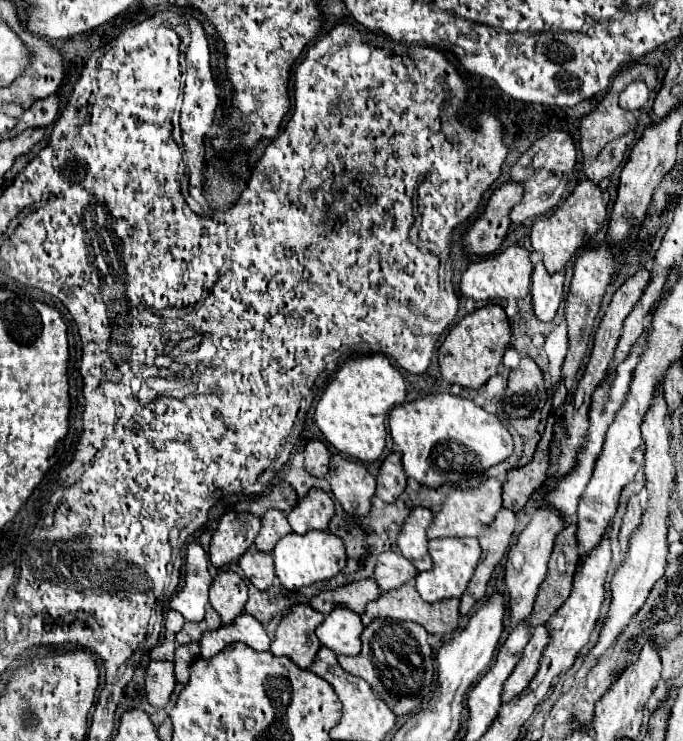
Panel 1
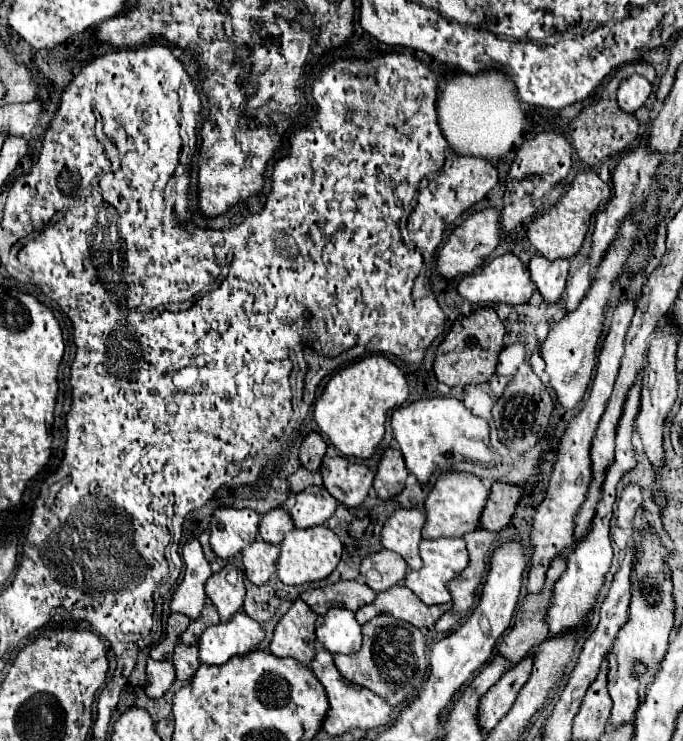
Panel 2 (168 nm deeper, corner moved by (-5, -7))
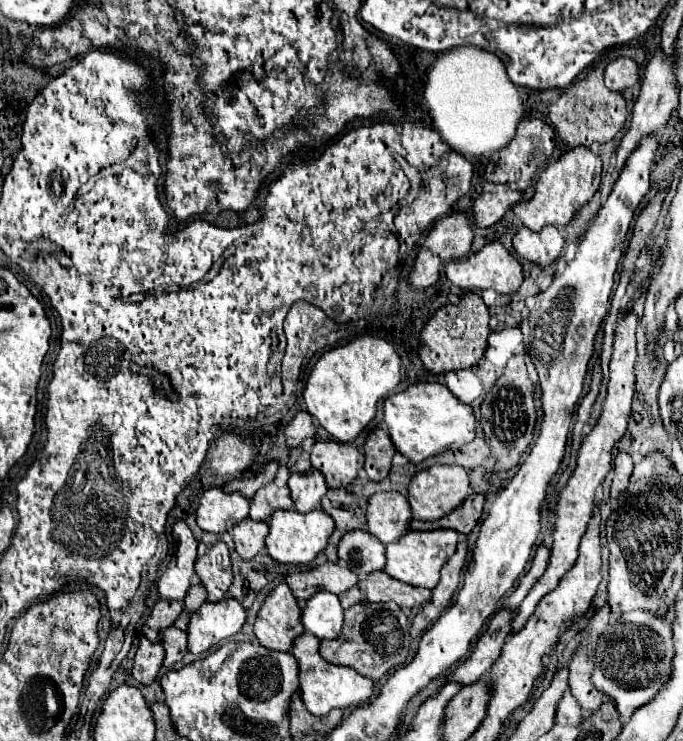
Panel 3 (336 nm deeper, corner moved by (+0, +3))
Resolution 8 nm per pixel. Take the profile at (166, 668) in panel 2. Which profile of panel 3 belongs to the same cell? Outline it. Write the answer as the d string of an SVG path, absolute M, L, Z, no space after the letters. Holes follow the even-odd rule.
M140 636L140 644L134 656L132 676L140 684L152 684L162 668L162 660L164 660L164 648L160 644L150 642L146 636Z

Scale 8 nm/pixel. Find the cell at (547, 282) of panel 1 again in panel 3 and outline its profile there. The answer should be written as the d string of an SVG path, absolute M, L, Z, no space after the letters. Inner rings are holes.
M518 226L518 232L512 238L512 246L522 258L550 266L560 256L564 238L556 226L544 226L538 232L526 226Z

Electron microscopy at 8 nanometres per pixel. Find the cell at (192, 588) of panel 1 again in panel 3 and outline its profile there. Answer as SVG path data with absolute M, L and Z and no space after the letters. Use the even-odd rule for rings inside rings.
M184 520L174 522L172 540L176 546L174 562L172 562L172 566L168 566L162 572L162 576L158 580L158 592L160 592L160 598L164 598L164 600L180 600L182 602L190 588L190 578L194 576L198 542L192 536L192 532Z

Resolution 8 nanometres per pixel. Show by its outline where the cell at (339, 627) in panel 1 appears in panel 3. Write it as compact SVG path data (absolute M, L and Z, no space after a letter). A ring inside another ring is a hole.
M322 590L314 594L314 598L308 598L302 610L302 624L320 640L338 638L344 624L344 610L338 596Z

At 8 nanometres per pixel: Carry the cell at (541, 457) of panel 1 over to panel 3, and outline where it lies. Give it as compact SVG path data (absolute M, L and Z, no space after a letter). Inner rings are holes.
M470 494L458 510L452 510L448 516L440 518L438 522L418 522L410 520L410 530L438 530L438 528L452 528L464 536L470 534L470 530L476 526L480 518L480 510L484 504L484 496Z

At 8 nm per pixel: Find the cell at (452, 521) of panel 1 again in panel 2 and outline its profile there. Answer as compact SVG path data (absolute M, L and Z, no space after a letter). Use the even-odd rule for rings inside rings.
M453 472L441 476L425 500L427 522L423 526L423 538L463 538L467 532L477 530L479 516L483 514L483 504L487 504L487 492L491 492L491 488L483 484L483 480L479 480L475 474Z

